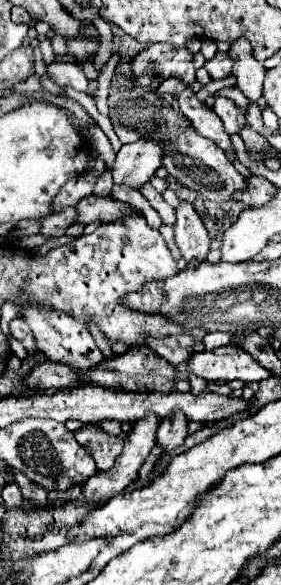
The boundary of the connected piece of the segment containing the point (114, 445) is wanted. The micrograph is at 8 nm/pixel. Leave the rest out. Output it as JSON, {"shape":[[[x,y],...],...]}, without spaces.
{"shape":[[[85,425],[85,429],[75,431],[75,439],[95,459],[99,471],[107,471],[123,451],[123,439],[105,433],[99,425]]]}

